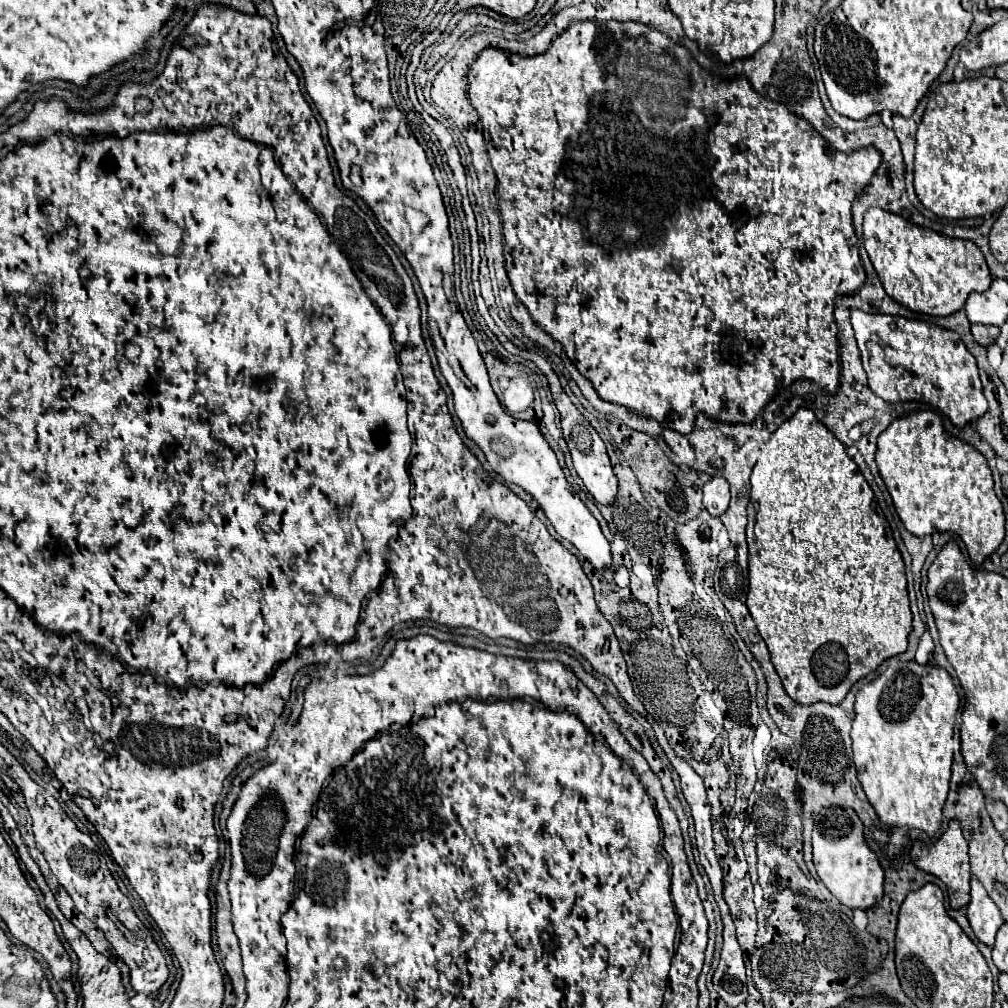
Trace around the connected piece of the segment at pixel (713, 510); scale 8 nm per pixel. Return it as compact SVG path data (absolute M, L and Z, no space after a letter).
M714 476L704 484L704 498L702 504L712 516L722 516L730 504L730 490L728 482L722 476Z

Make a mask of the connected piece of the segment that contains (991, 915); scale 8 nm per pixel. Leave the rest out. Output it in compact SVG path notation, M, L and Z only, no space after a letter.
M972 878L970 886L972 886L972 890L970 890L972 898L970 898L970 904L966 906L966 916L970 920L970 926L976 934L976 938L982 944L992 948L996 932L1004 924L1002 914L1000 914L998 906L988 898L984 886L976 878Z

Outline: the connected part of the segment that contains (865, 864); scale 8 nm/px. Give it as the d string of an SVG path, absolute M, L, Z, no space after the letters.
M824 808L814 824L812 850L818 878L840 904L856 910L872 908L884 894L884 870L862 836L862 822L852 808Z

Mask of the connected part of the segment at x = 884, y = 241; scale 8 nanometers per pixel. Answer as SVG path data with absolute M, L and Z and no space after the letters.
M880 208L864 214L864 248L886 294L918 314L950 316L964 308L970 292L986 292L992 282L986 260L974 242L942 236Z

